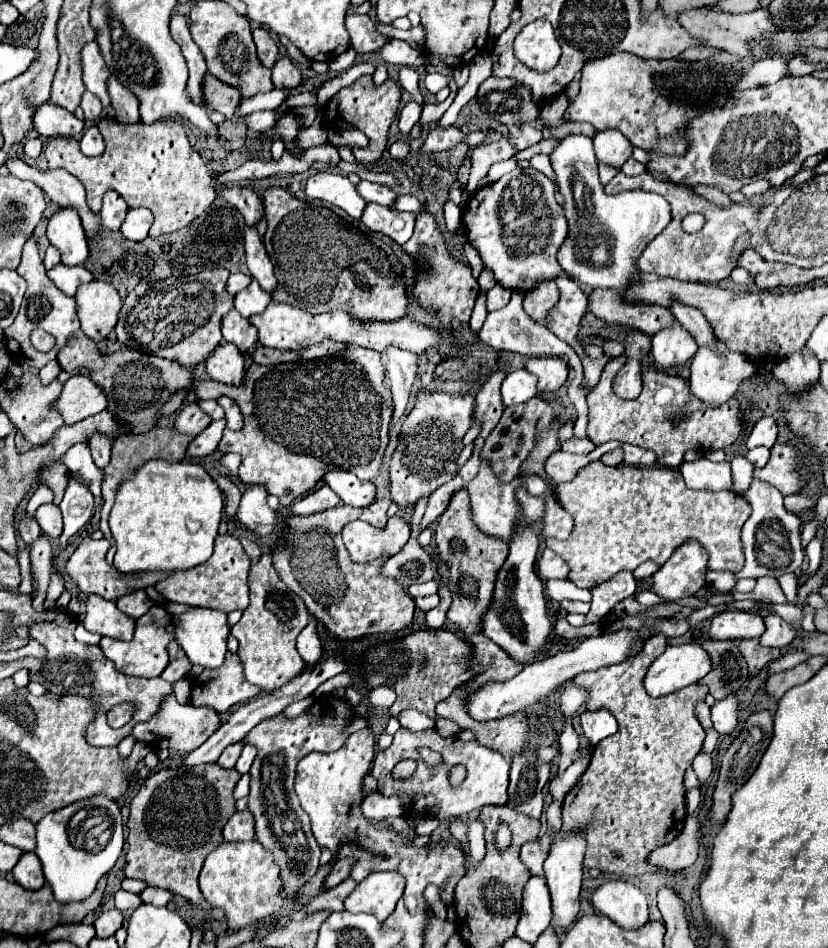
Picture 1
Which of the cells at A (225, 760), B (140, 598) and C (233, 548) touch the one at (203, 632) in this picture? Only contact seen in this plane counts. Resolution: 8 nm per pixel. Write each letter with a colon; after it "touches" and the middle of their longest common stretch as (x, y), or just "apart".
A: apart
B: apart
C: touches (211, 608)

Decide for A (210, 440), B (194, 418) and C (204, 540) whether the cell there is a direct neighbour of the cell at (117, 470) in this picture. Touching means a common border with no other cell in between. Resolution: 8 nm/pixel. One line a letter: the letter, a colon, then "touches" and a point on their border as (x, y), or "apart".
A: touches (189, 445)
B: touches (182, 432)
C: touches (128, 478)

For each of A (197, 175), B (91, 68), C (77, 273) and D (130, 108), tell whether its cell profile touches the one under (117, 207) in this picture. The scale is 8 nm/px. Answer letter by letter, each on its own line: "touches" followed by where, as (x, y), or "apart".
A: touches (117, 192)
B: apart
C: apart
D: apart

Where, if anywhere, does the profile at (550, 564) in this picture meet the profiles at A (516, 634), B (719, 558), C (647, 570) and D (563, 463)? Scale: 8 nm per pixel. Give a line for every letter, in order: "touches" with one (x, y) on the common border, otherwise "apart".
A: touches (538, 572)
B: touches (559, 556)
C: apart
D: apart

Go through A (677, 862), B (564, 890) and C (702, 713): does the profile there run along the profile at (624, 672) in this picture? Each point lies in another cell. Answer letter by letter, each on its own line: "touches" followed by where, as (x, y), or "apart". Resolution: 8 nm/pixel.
A: touches (656, 848)
B: touches (585, 844)
C: touches (696, 716)

